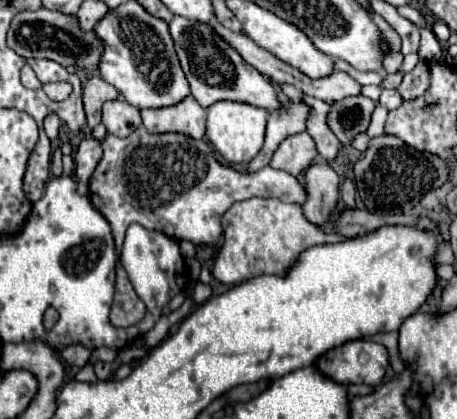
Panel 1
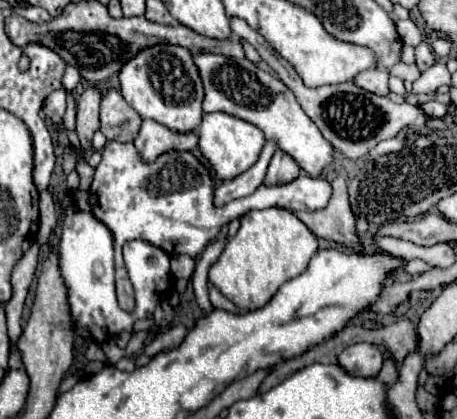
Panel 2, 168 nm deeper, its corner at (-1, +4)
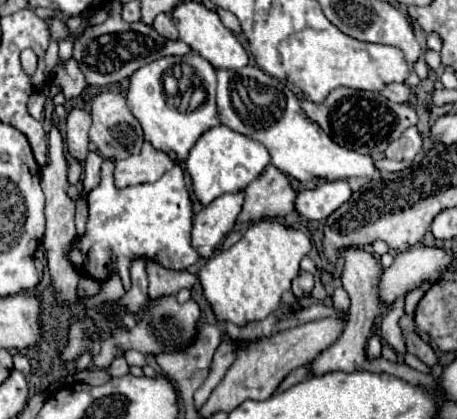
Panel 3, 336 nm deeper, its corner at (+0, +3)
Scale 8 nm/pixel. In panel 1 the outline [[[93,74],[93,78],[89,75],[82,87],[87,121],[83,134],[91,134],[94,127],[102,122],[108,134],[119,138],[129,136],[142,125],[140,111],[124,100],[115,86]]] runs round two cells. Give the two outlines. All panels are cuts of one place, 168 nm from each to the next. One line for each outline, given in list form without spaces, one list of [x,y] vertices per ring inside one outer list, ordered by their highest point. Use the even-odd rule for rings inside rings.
[[[93,73],[88,76],[88,81],[83,83],[82,96],[83,105],[86,114],[86,127],[84,127],[83,134],[91,134],[95,126],[102,122],[102,106],[106,100],[115,100],[120,97],[119,90],[115,86],[105,82],[100,75]]]
[[[122,96],[103,103],[101,119],[107,133],[119,138],[129,136],[142,125],[138,108],[131,106]]]

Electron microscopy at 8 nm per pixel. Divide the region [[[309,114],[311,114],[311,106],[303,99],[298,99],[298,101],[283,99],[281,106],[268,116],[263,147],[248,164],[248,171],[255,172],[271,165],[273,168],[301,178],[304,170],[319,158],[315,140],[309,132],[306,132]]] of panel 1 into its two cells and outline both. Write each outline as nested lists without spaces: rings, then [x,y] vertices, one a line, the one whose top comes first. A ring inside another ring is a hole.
[[[283,99],[281,106],[268,116],[263,147],[248,164],[248,171],[255,172],[270,165],[271,157],[285,138],[306,132],[309,114],[311,106],[303,99]]]
[[[299,132],[285,138],[271,157],[273,168],[301,178],[304,170],[319,158],[317,146],[309,132]]]

